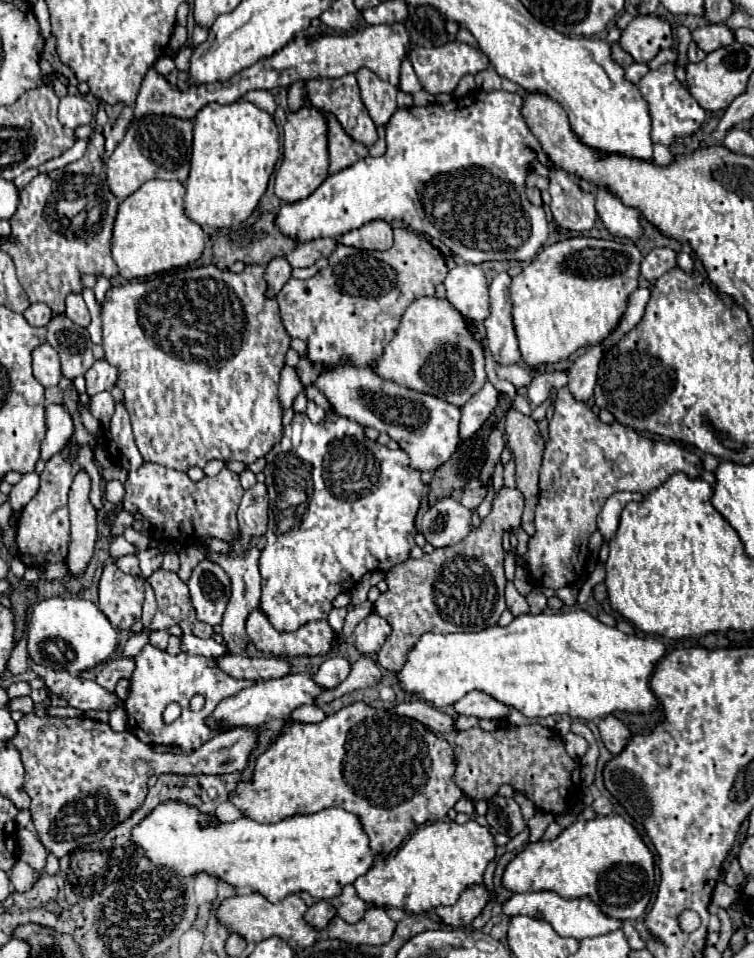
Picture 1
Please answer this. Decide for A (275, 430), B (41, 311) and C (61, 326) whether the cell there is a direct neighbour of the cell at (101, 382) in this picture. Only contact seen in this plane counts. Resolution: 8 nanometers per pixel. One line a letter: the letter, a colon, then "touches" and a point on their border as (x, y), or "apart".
A: touches (114, 367)
B: apart
C: touches (90, 366)

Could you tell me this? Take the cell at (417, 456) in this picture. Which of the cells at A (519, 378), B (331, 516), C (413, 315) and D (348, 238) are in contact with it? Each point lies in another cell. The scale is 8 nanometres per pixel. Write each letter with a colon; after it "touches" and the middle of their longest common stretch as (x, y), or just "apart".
A: apart
B: touches (409, 461)
C: touches (414, 389)
D: apart

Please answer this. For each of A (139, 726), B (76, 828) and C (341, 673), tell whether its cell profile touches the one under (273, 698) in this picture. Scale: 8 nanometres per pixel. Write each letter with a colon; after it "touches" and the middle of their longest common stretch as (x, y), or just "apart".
A: touches (220, 701)
B: touches (236, 727)
C: touches (316, 683)

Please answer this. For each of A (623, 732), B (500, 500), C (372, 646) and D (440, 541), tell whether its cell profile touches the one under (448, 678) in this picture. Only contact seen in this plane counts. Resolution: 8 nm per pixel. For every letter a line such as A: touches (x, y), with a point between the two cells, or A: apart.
A: touches (605, 715)
B: touches (441, 633)
C: apart
D: apart

